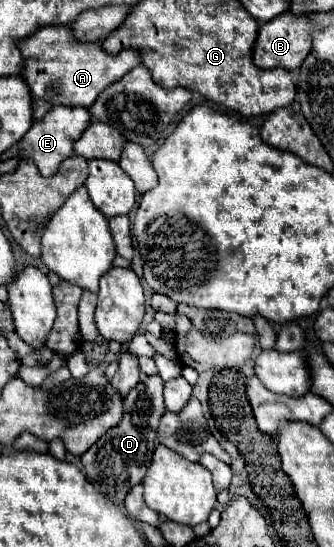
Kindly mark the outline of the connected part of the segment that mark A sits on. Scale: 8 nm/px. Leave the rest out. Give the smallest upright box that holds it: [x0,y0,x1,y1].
[17,25,139,121]

